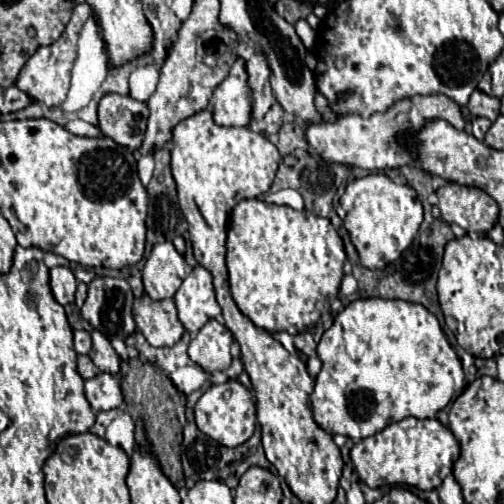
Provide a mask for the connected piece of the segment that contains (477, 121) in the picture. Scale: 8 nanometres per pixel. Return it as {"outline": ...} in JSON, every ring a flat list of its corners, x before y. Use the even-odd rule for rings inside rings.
{"outline":[[474,117,472,119,472,135,478,139,478,141,484,141,484,135,486,135,486,131,490,129,490,121,488,119,484,119,484,117]]}

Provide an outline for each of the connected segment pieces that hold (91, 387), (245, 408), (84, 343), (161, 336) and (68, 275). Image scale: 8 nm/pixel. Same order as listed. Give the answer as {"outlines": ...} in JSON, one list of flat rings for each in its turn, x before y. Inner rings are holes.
{"outlines":[[[100,373,84,383,84,393,94,411,116,409,122,403,120,383,108,373]],[[226,381,220,385,212,385,198,399,194,413,196,413,198,429,224,447,242,445,244,441,248,441,252,437,254,427,256,427,256,409,254,409,254,403,250,401,250,391,238,381],[224,397,228,397,228,399,224,399]],[[74,331,74,349,76,353,90,353,92,339,88,331]],[[146,293,134,299,132,305,136,329,154,347,172,347,180,341,184,327,176,315,176,305,172,299,154,301]],[[52,267,50,269,50,287,60,305,74,303,76,285,78,285,78,281,68,267]]]}

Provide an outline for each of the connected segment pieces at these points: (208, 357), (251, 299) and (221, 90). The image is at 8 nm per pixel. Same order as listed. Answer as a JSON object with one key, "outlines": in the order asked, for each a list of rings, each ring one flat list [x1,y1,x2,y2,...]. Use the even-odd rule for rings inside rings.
{"outlines":[[[212,319,190,341,188,355,204,371,224,371,232,361,230,345,232,333,216,319]],[[246,199,236,205,230,215,228,241,226,241,226,265,230,277,230,291,238,309,260,329,268,333,286,331,290,335,316,327,320,319,318,301,330,301,338,295,344,277,344,245,330,219,310,215,306,211,294,211,290,207,268,205,262,199]],[[238,59,228,77,214,89,210,107,214,123,222,127,246,127,250,123,248,85,244,63]]]}

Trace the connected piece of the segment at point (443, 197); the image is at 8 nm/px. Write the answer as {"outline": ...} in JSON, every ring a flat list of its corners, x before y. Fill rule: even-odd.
{"outline":[[448,183,436,191,440,217,472,233,488,233,498,219,496,201,478,187]]}

